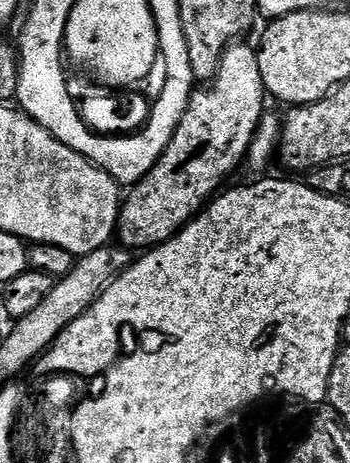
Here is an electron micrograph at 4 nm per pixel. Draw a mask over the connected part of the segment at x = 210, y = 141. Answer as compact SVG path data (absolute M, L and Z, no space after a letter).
M246 41L231 43L207 87L210 87L207 91L198 89L191 94L190 104L186 107L184 117L180 117L180 125L176 125L176 133L172 133L172 141L168 141L166 152L139 183L129 188L130 196L127 199L125 196L118 212L116 239L121 246L127 249L149 249L159 243L166 243L219 194L223 186L221 183L247 158L254 133L268 104L266 86L260 77L257 50L253 46L249 47Z

